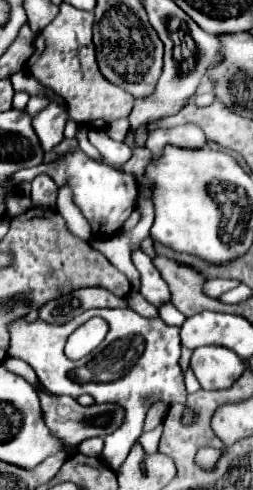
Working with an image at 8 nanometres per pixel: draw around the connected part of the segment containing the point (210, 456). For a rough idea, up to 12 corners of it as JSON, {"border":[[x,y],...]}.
{"border":[[211,448],[197,452],[197,462],[203,468],[213,468],[221,452]]}

